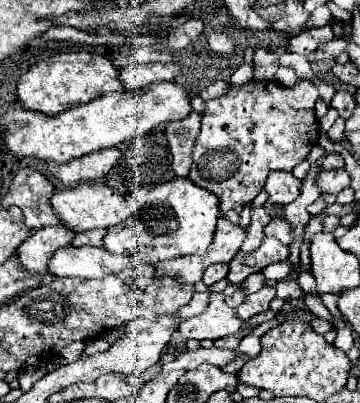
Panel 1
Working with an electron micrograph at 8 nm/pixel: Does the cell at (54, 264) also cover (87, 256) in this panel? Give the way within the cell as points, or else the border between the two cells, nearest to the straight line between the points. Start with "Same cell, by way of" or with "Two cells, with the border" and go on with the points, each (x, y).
Same cell, by way of (72, 263)

